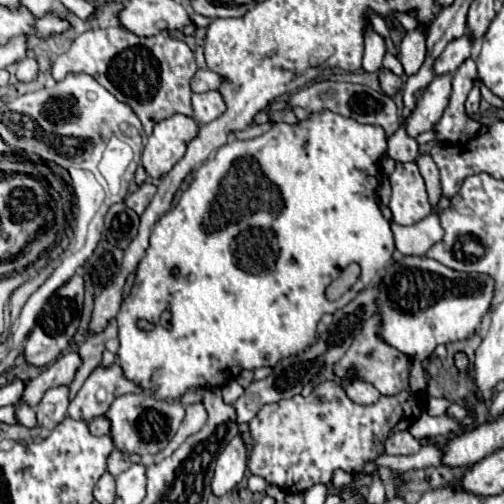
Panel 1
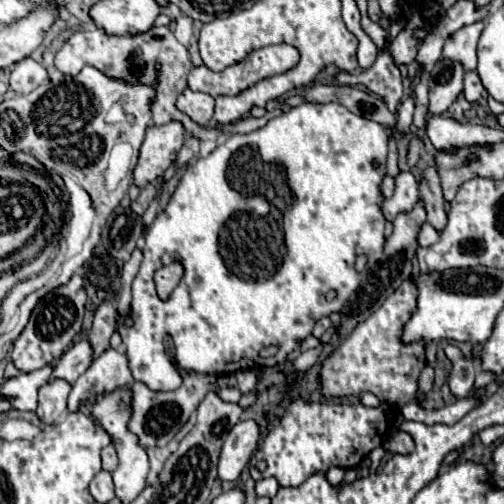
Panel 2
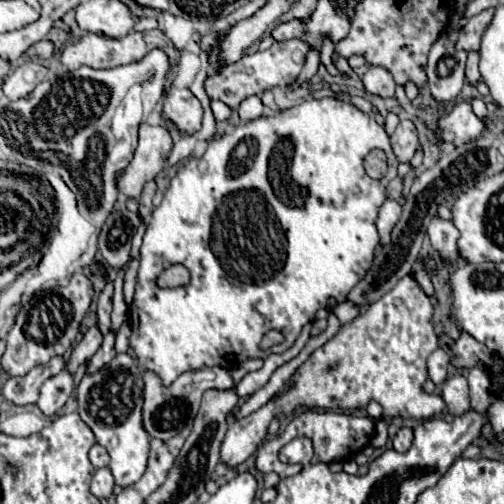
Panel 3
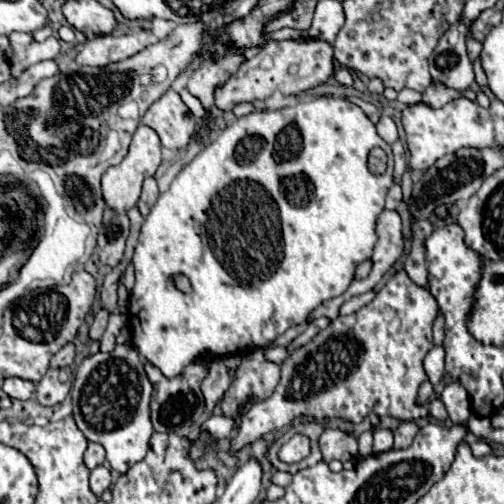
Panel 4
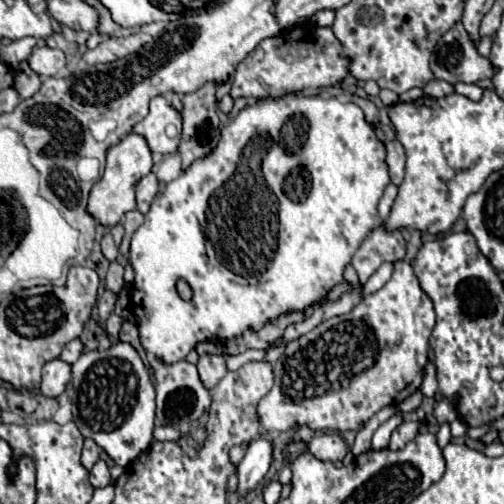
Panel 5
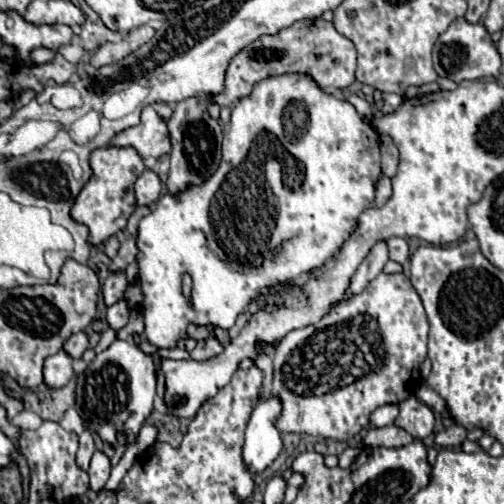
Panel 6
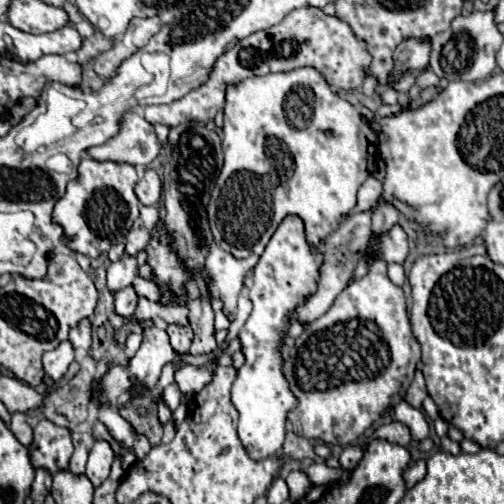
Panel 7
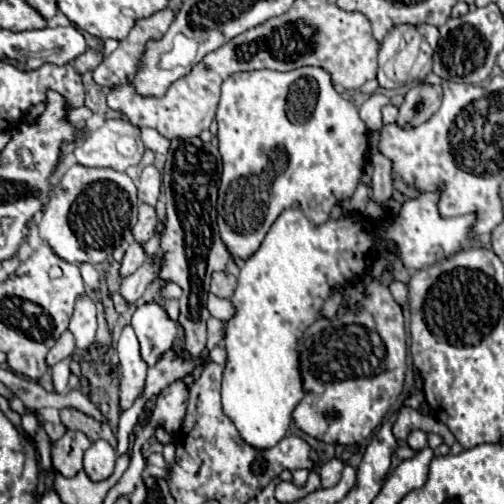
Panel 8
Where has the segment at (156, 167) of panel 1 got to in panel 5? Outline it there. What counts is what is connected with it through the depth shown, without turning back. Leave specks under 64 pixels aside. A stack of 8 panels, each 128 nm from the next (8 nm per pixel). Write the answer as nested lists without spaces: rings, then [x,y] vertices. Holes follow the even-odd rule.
[[[130,132],[116,146],[112,146],[108,150],[104,176],[100,178],[100,182],[94,184],[90,198],[88,198],[88,212],[92,212],[92,216],[96,216],[96,220],[102,222],[104,226],[118,224],[126,212],[136,208],[134,188],[136,188],[138,180],[144,178],[150,170],[152,170],[152,152],[148,148],[148,142],[144,140],[144,136]]]

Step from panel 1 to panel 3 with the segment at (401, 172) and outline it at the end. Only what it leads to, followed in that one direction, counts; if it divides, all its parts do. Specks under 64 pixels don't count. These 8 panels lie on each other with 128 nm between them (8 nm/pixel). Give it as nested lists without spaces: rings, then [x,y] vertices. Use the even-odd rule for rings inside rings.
[[[386,200],[380,208],[380,214],[378,214],[378,220],[376,220],[376,226],[378,226],[378,232],[380,232],[380,242],[382,244],[388,244],[390,240],[390,232],[392,232],[392,226],[396,224],[396,220],[400,218],[400,212],[402,212],[402,206],[396,202],[396,200]]]

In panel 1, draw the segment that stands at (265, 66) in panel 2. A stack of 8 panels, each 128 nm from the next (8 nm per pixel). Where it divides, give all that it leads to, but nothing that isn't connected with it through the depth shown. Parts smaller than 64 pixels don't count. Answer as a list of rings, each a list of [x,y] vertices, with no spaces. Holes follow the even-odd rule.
[[[198,70],[190,82],[192,92],[208,92],[208,90],[218,90],[220,86],[220,76],[216,76],[212,70]]]

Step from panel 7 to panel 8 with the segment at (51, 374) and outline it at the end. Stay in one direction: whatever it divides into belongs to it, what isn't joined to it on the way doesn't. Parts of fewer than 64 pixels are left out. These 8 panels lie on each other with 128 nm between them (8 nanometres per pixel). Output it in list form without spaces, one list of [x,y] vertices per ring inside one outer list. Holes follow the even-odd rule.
[[[64,332],[62,336],[60,336],[60,340],[52,346],[52,350],[48,352],[48,356],[46,356],[46,364],[52,368],[54,364],[58,364],[60,360],[64,360],[64,358],[68,358],[68,356],[72,356],[72,352],[74,352],[74,338],[72,338],[72,334],[70,332]]]

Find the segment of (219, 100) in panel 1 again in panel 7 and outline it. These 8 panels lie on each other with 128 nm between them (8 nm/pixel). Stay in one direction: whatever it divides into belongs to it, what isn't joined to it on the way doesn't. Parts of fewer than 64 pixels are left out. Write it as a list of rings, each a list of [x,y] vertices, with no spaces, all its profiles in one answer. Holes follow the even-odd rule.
[[[129,111],[124,114],[120,132],[106,144],[90,148],[88,154],[96,160],[114,160],[138,166],[150,164],[160,150],[162,144],[154,132],[154,126],[144,116]]]

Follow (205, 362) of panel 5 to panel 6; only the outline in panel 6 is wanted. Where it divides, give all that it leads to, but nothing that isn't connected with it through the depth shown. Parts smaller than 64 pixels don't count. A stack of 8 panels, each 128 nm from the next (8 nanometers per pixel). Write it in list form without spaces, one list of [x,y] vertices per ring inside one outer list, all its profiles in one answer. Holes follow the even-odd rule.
[[[210,338],[210,340],[204,340],[204,342],[198,342],[196,348],[190,352],[190,356],[198,362],[204,362],[208,358],[214,358],[218,354],[222,354],[222,344],[216,340],[216,338]]]

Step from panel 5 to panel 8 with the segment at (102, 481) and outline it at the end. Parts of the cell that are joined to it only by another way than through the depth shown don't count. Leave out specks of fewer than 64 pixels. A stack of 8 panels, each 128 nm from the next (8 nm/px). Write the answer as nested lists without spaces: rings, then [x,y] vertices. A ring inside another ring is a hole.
[[[96,440],[84,454],[84,472],[88,474],[90,480],[102,482],[112,476],[114,462],[116,462],[116,452],[112,444],[108,444],[106,440]]]

